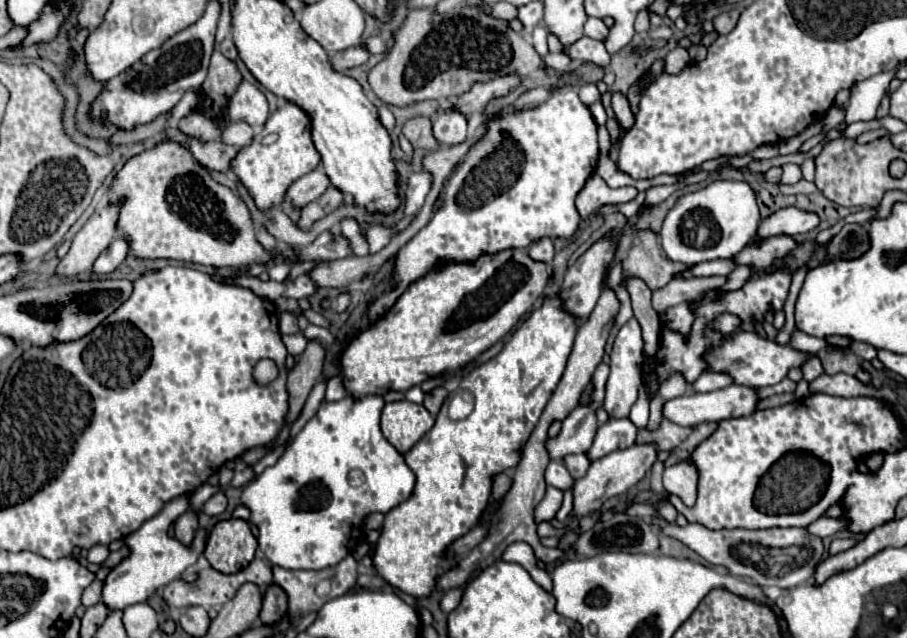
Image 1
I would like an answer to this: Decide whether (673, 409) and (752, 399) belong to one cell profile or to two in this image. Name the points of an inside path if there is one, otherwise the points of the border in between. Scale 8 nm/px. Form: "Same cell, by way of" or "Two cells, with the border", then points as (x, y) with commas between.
Same cell, by way of (676, 406), (722, 400), (737, 403)

